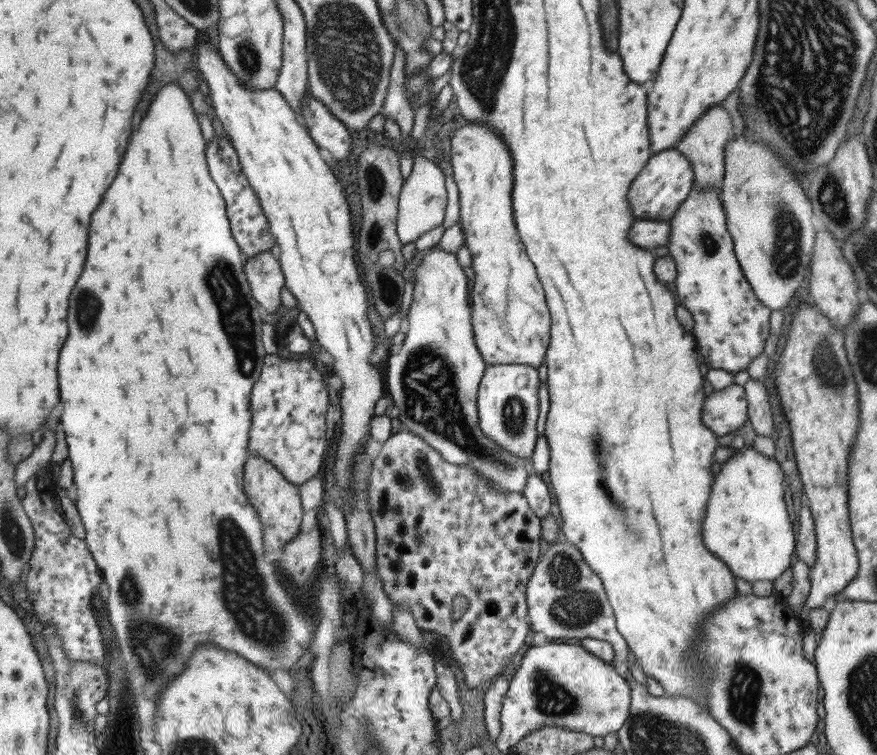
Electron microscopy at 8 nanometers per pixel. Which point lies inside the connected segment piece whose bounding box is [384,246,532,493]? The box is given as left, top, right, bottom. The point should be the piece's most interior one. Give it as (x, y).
(434, 380)

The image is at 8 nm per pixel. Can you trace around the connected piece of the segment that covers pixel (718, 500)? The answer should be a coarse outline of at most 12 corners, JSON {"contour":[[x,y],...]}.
{"contour":[[741,447],[712,478],[703,546],[735,577],[794,561],[779,464]]}

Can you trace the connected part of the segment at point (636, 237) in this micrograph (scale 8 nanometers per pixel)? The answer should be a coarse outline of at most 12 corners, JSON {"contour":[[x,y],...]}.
{"contour":[[636,220],[626,238],[633,246],[663,246],[669,221]]}

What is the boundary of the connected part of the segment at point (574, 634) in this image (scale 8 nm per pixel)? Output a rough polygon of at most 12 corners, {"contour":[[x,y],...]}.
{"contour":[[569,542],[551,543],[527,585],[539,638],[591,638],[629,650],[601,578]]}

